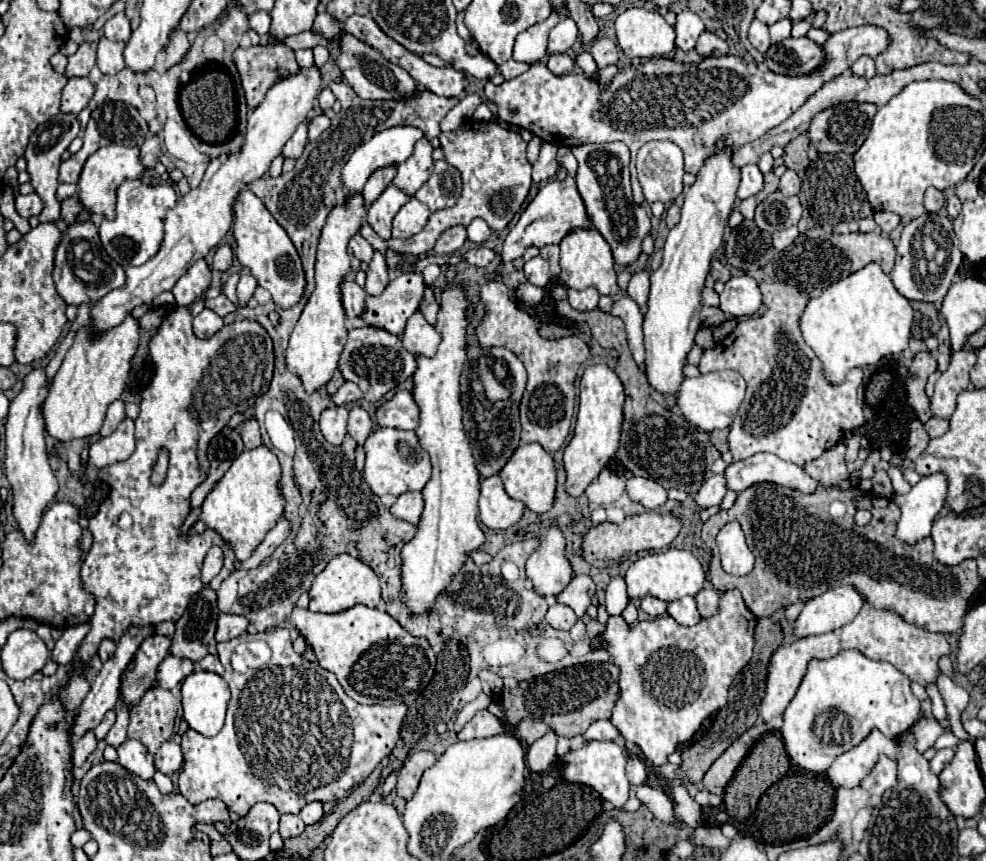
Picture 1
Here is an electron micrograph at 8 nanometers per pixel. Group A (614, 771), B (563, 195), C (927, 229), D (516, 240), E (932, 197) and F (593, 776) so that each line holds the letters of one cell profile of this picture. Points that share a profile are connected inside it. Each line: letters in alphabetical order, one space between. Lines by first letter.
A F
B D
C
E

